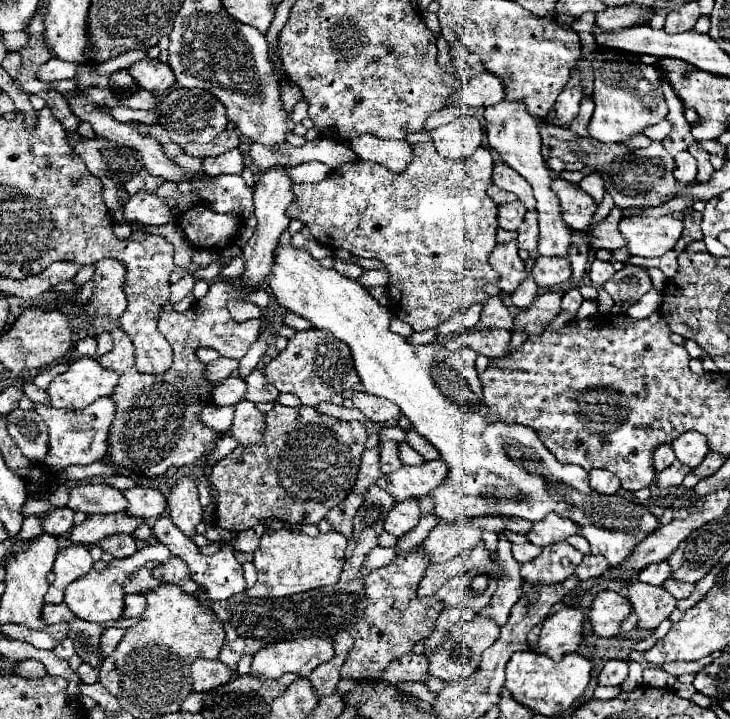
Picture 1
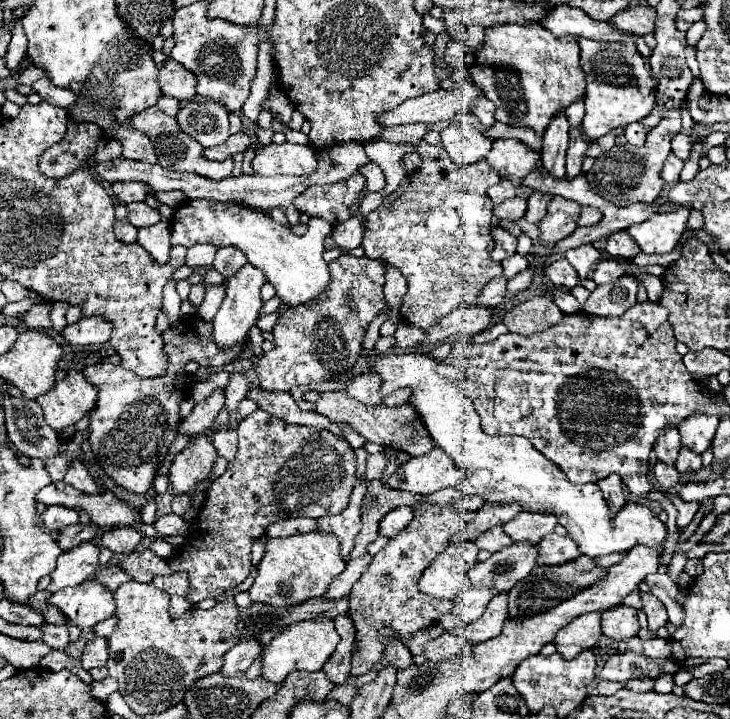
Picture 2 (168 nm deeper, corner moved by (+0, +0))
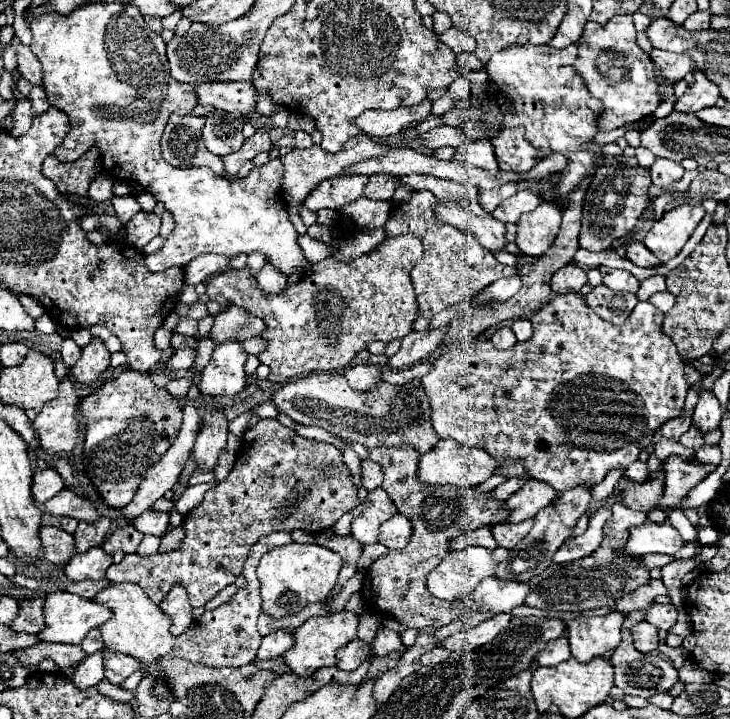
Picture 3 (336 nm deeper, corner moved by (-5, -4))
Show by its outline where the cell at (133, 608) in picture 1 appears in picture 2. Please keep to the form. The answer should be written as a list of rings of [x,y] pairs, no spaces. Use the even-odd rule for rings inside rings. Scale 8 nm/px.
[[[110,617],[106,621],[102,621],[100,625],[94,627],[96,635],[112,635],[112,631],[118,627],[118,617]]]

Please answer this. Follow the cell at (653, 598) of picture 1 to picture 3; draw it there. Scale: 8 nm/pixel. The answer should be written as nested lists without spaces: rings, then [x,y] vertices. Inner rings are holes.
[[[653,603],[649,607],[649,613],[647,613],[647,621],[651,625],[655,625],[657,629],[663,629],[663,631],[669,631],[675,621],[677,621],[677,609],[669,603],[669,605],[657,605]]]

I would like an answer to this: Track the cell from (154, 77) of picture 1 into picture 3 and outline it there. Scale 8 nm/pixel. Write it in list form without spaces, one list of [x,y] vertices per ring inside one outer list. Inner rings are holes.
[[[203,83],[195,87],[201,105],[215,105],[233,115],[255,113],[255,87],[251,83]]]

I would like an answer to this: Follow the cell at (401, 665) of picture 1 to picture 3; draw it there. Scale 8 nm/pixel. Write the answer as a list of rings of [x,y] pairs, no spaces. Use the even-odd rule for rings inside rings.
[[[379,627],[379,631],[375,633],[375,643],[371,643],[371,647],[373,647],[373,653],[379,655],[379,657],[387,655],[391,651],[399,651],[399,653],[405,651],[401,637],[387,627]]]

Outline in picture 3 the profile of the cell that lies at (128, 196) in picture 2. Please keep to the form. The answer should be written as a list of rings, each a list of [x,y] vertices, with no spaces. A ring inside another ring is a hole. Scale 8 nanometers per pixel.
[[[131,195],[113,197],[111,203],[113,203],[113,209],[115,209],[115,215],[119,217],[119,221],[121,221],[123,225],[127,225],[127,223],[133,219],[133,215],[141,211],[141,205],[139,205],[137,199],[131,197]]]

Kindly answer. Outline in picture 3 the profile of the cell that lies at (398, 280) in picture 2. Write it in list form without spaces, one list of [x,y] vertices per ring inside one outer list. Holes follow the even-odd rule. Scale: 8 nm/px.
[[[441,327],[441,329],[435,329],[435,333],[409,333],[403,341],[401,341],[401,349],[387,359],[387,365],[391,369],[405,369],[405,367],[411,367],[413,363],[425,359],[429,353],[433,353],[439,343],[441,343],[441,337],[445,335],[447,327]]]

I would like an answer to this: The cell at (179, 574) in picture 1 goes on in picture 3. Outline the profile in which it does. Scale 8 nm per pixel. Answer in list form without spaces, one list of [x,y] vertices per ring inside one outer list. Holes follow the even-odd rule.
[[[175,585],[169,595],[161,601],[161,611],[165,615],[171,617],[171,633],[173,635],[181,635],[189,629],[189,625],[193,623],[191,617],[191,605],[187,599],[187,591],[181,585]]]

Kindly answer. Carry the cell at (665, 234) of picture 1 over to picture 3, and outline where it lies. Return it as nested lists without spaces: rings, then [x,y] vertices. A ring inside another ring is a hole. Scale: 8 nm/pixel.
[[[683,203],[665,211],[665,215],[655,221],[651,231],[647,233],[645,247],[663,263],[667,263],[683,249],[703,217],[705,209],[701,203]]]

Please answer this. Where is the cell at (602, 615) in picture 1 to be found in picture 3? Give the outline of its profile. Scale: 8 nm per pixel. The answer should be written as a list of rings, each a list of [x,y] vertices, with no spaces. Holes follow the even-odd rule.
[[[641,621],[633,627],[633,643],[635,643],[635,649],[641,651],[641,653],[651,653],[659,647],[659,633],[657,633],[657,627],[647,623],[647,621]]]

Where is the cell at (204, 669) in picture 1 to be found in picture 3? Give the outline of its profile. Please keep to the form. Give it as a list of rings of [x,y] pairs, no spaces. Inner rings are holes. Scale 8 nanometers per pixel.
[[[273,631],[269,635],[263,637],[263,643],[257,651],[257,659],[273,659],[273,657],[281,657],[285,651],[289,651],[293,647],[293,631]]]

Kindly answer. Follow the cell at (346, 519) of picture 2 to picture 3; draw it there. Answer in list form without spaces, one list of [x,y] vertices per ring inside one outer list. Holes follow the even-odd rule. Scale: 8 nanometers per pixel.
[[[325,529],[321,533],[315,535],[315,541],[335,553],[341,555],[343,559],[343,569],[339,573],[339,579],[337,579],[337,585],[333,587],[331,595],[327,595],[325,603],[331,605],[333,599],[339,595],[339,591],[343,589],[343,585],[357,573],[357,559],[361,555],[361,543],[353,539],[353,535],[345,535],[345,537],[335,537],[331,529]]]

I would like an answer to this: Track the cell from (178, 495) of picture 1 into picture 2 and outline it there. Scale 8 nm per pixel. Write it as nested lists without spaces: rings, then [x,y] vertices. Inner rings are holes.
[[[198,437],[196,441],[192,441],[184,451],[174,457],[174,463],[170,467],[168,477],[172,485],[172,495],[194,495],[196,485],[200,485],[202,479],[210,475],[214,461],[216,451],[208,437]]]

